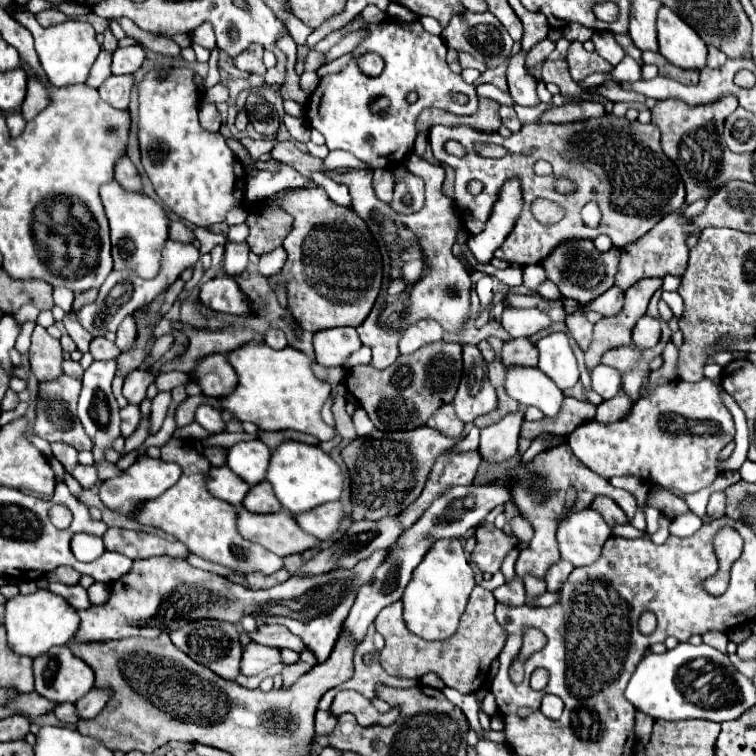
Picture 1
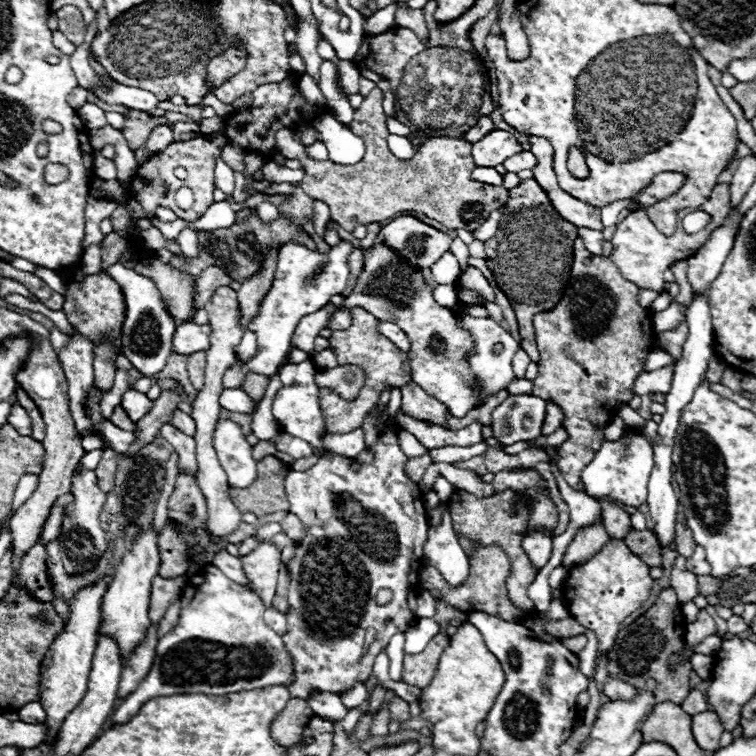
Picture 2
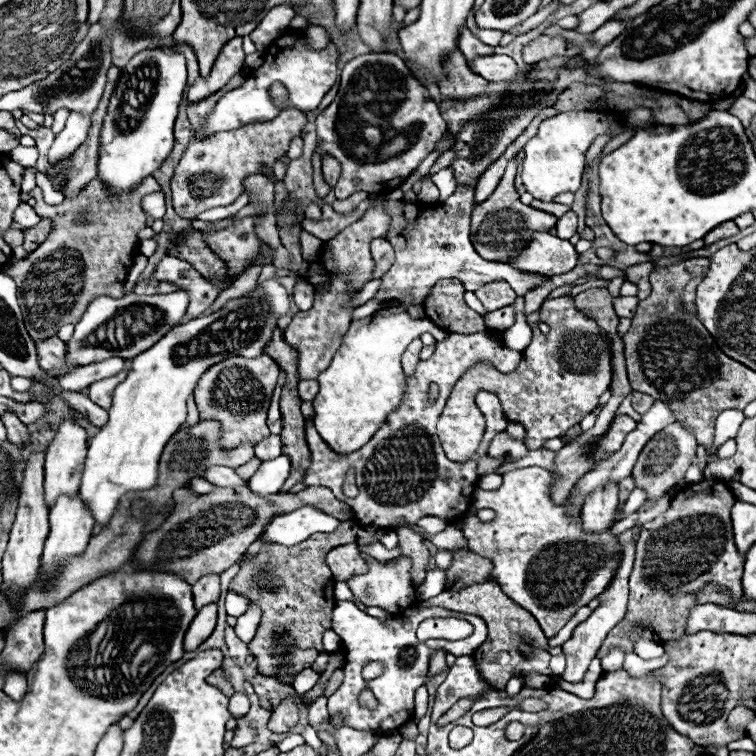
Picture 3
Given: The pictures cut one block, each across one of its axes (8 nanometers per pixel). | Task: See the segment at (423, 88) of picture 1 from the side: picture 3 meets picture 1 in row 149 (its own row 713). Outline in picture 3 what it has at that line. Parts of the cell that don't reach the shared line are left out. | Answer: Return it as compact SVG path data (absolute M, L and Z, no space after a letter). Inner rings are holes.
M336 600L332 610L332 630L342 638L344 650L346 650L346 664L344 672L346 678L342 686L328 698L328 714L336 716L342 714L344 726L356 728L356 730L368 730L376 734L384 734L390 730L398 730L404 726L412 714L414 714L414 692L424 684L424 678L428 674L428 662L430 662L430 650L444 648L446 652L452 652L454 656L468 656L472 654L484 640L486 640L486 624L484 620L476 616L460 616L458 612L448 612L446 608L404 608L404 612L398 612L390 622L380 622L366 612L362 612L354 602L350 600ZM426 618L460 618L468 620L474 626L474 632L468 638L462 640L426 640L418 642L416 628ZM370 662L382 662L384 672L382 676L374 680L362 678L362 668ZM364 688L370 688L374 696L378 698L376 714L374 710L366 710L358 706L356 698Z

